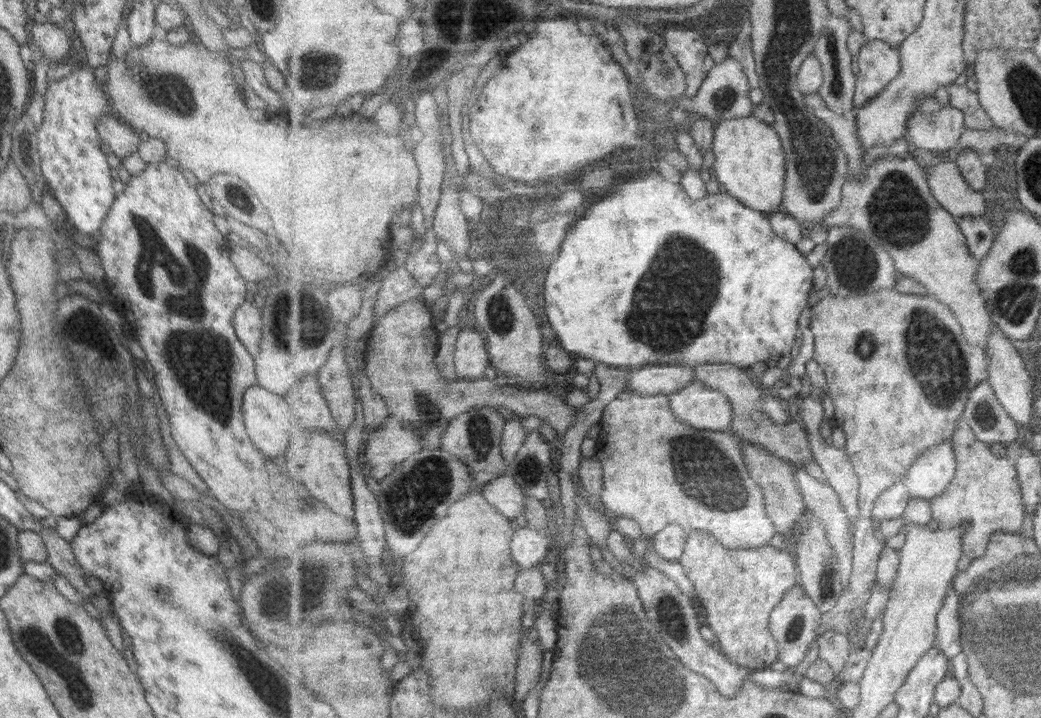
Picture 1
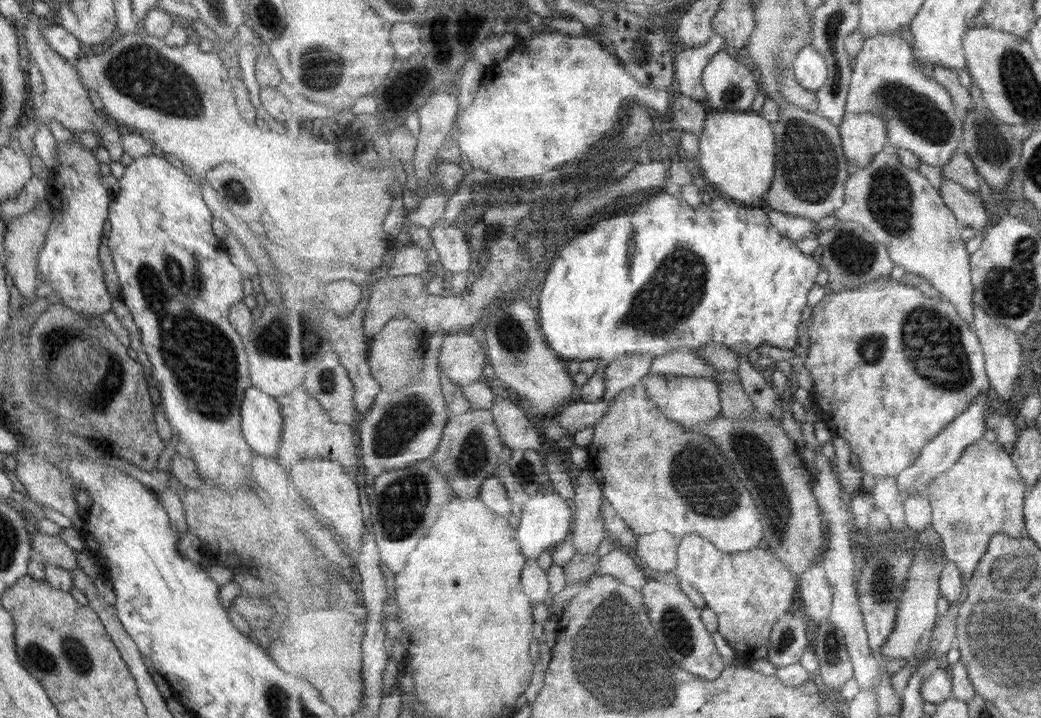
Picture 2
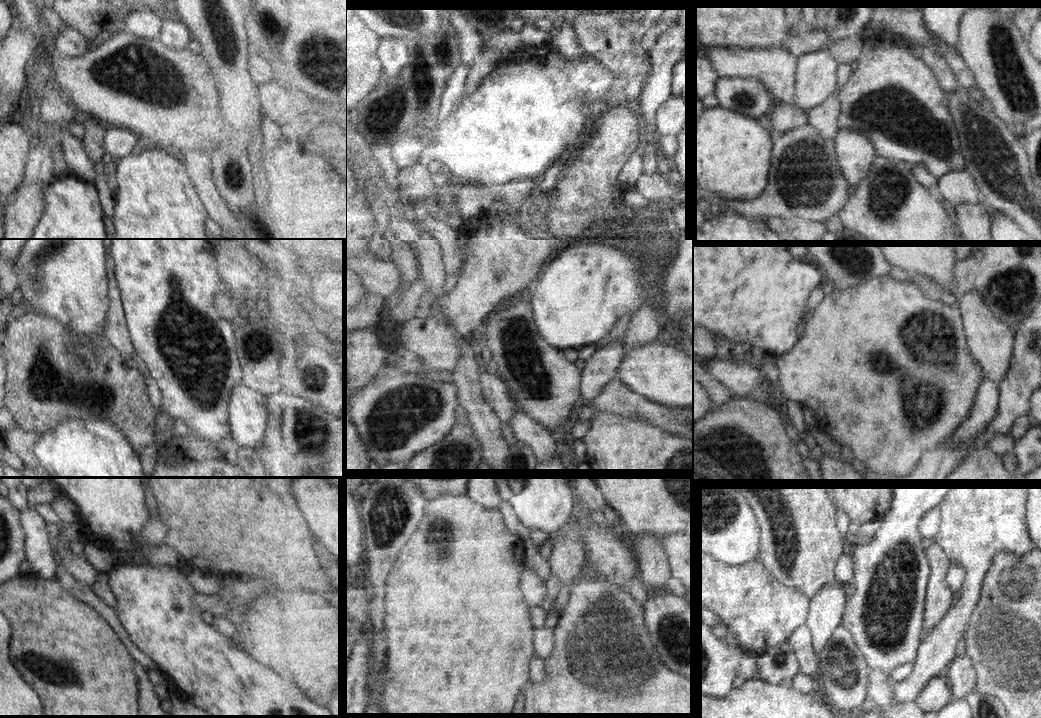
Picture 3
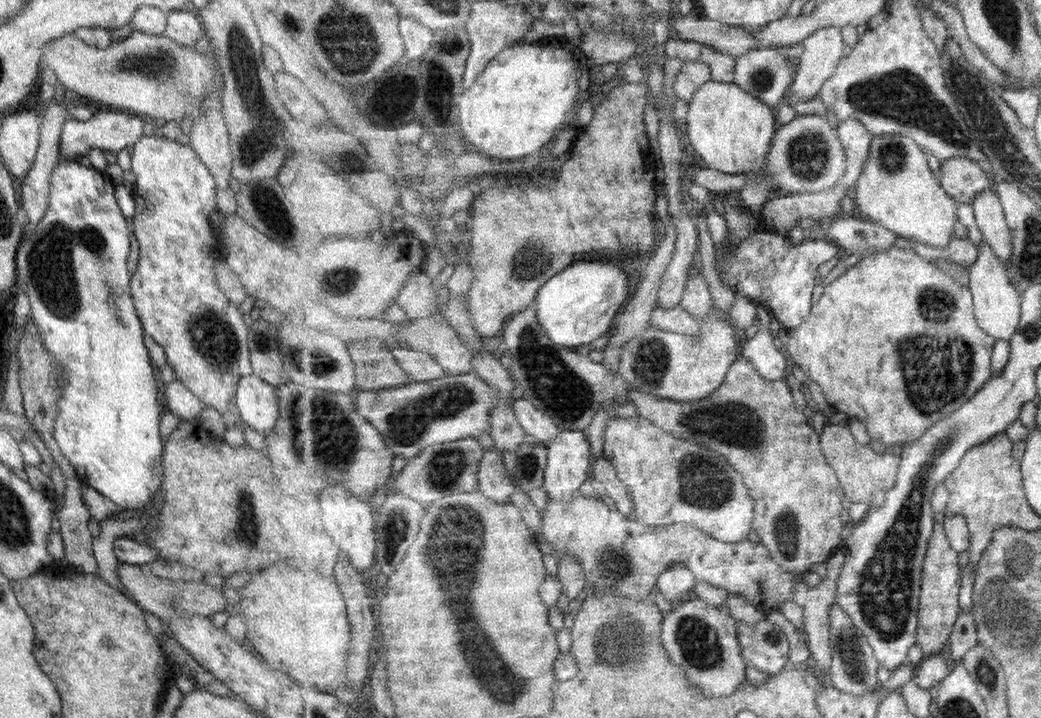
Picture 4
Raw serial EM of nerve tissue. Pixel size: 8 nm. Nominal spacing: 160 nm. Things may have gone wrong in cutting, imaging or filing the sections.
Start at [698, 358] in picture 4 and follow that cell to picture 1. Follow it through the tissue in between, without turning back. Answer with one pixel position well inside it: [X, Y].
[702, 407]

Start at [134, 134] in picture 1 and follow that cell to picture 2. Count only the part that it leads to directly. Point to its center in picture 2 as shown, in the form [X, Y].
[66, 101]

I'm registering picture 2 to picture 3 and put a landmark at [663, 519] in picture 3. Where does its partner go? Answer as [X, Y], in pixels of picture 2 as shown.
[668, 524]

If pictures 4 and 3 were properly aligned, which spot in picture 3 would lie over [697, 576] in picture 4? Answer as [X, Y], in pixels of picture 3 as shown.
[680, 584]

